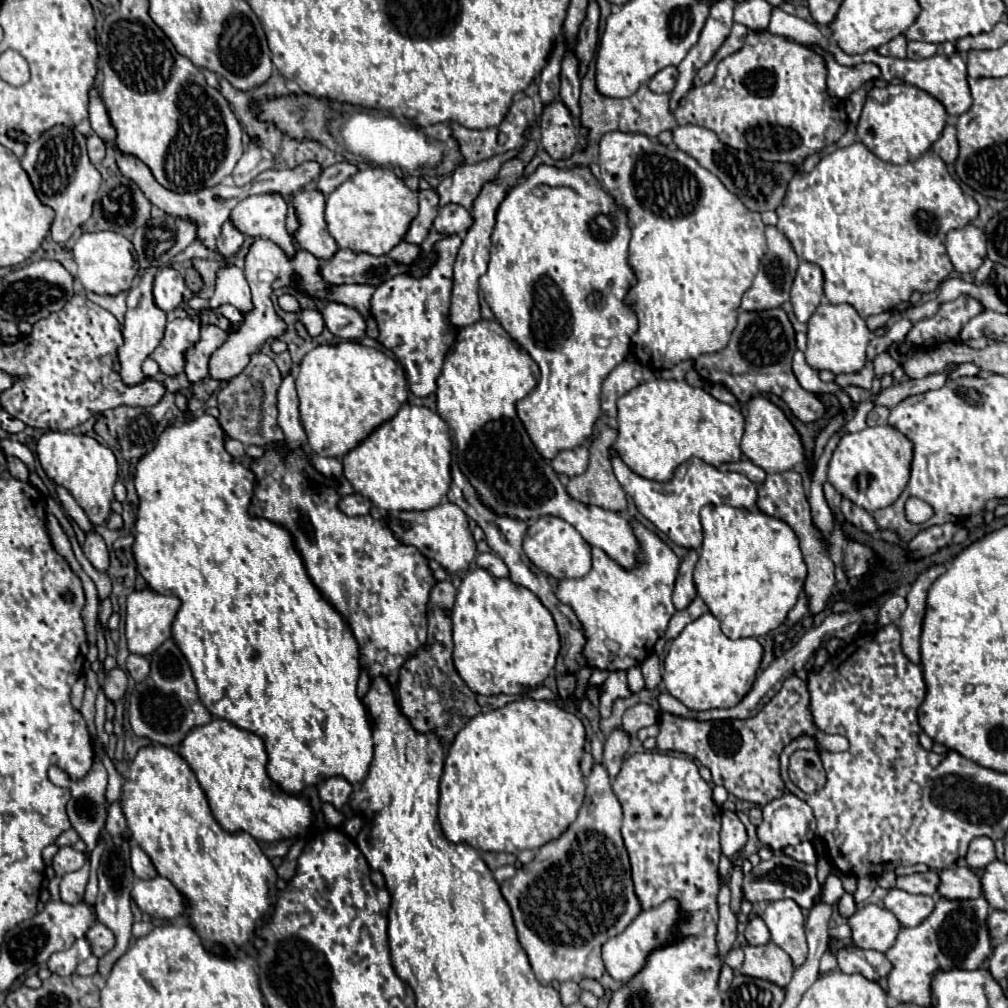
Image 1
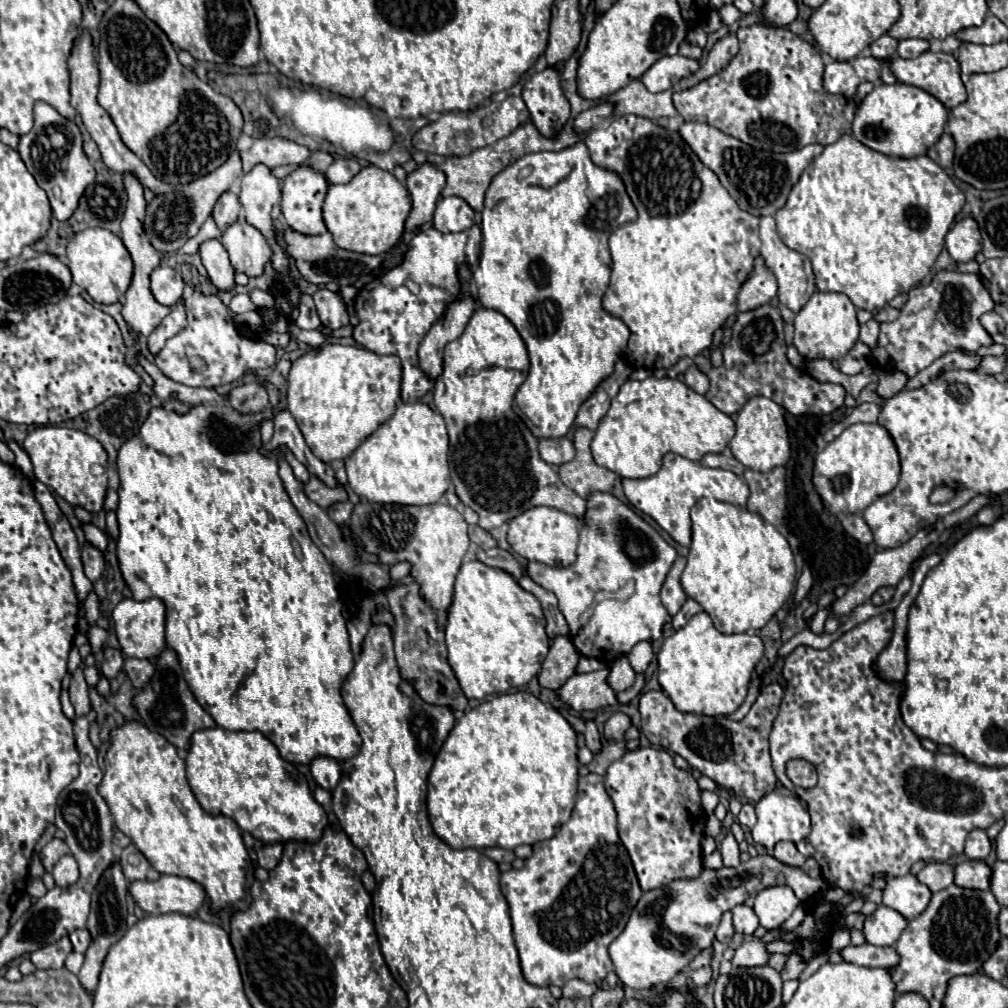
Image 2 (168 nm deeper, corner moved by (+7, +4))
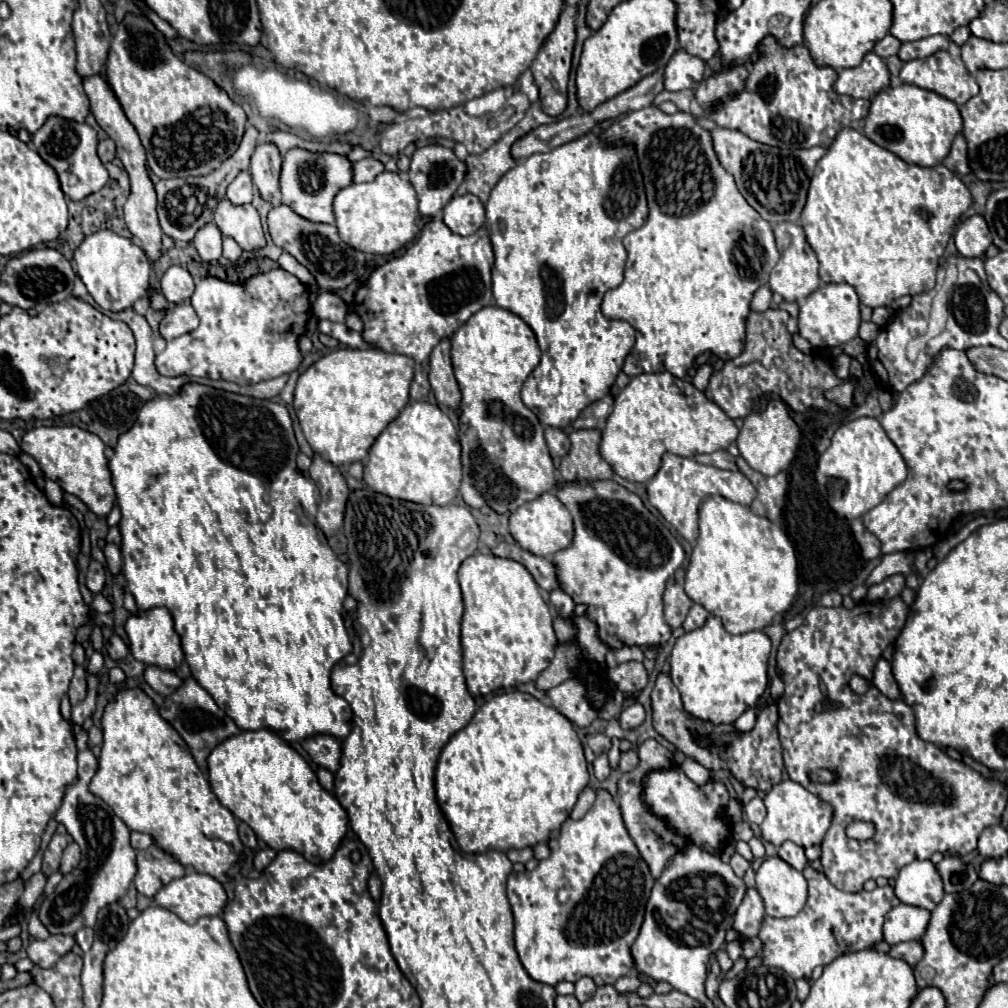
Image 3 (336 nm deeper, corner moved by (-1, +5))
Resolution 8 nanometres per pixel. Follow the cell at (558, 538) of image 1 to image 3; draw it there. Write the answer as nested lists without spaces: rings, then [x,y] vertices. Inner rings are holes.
[[[544,492],[536,500],[530,500],[522,504],[518,510],[514,510],[508,518],[508,528],[514,540],[528,552],[536,552],[536,556],[552,556],[558,550],[568,548],[574,536],[574,526],[572,526],[572,516],[566,510],[566,506],[552,494]]]

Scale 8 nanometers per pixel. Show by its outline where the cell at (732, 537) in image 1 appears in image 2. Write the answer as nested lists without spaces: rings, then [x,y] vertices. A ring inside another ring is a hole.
[[[702,499],[692,507],[692,545],[680,583],[686,595],[698,601],[712,617],[714,627],[720,633],[746,633],[762,629],[790,599],[794,579],[796,563],[786,537],[758,513],[716,499]]]

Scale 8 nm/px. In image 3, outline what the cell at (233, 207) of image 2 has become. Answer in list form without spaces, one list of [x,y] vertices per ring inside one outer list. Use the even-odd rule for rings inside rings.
[[[242,170],[242,172],[232,180],[232,184],[230,184],[228,190],[226,190],[226,196],[230,198],[232,204],[246,204],[246,202],[252,202],[254,184],[252,184],[250,170]]]

